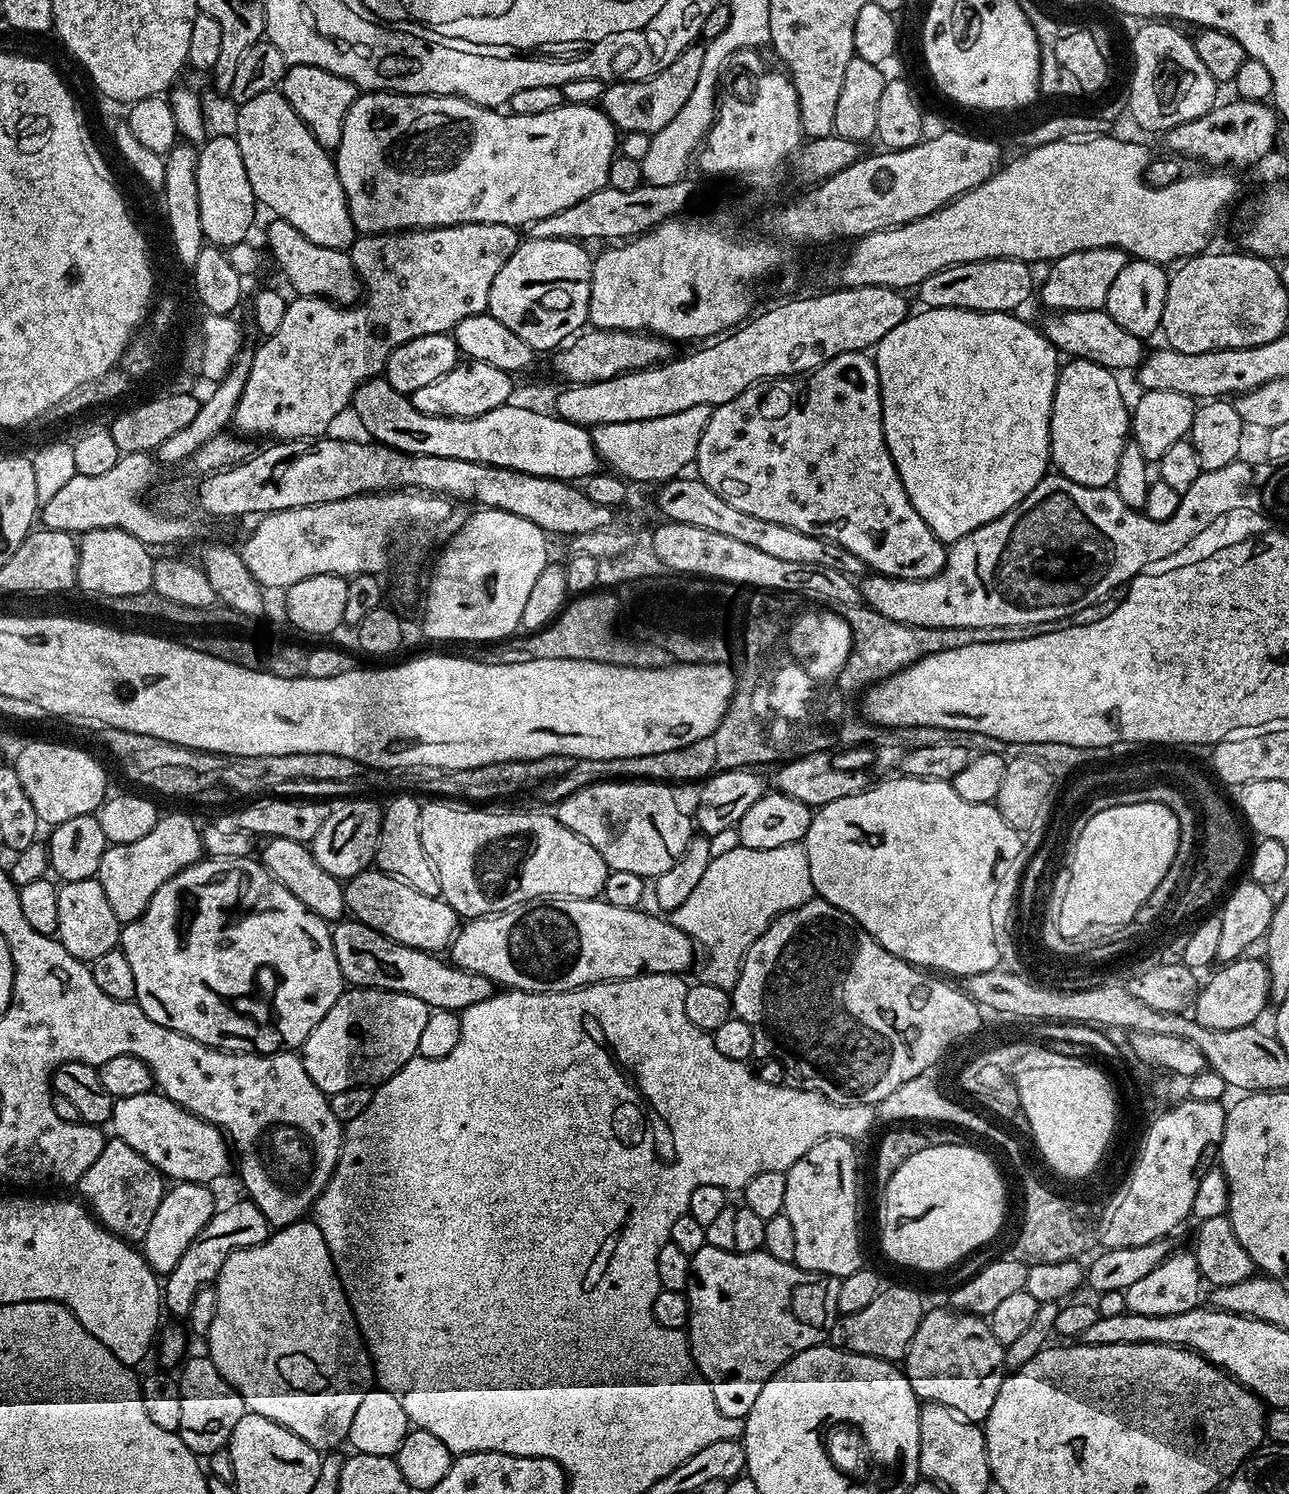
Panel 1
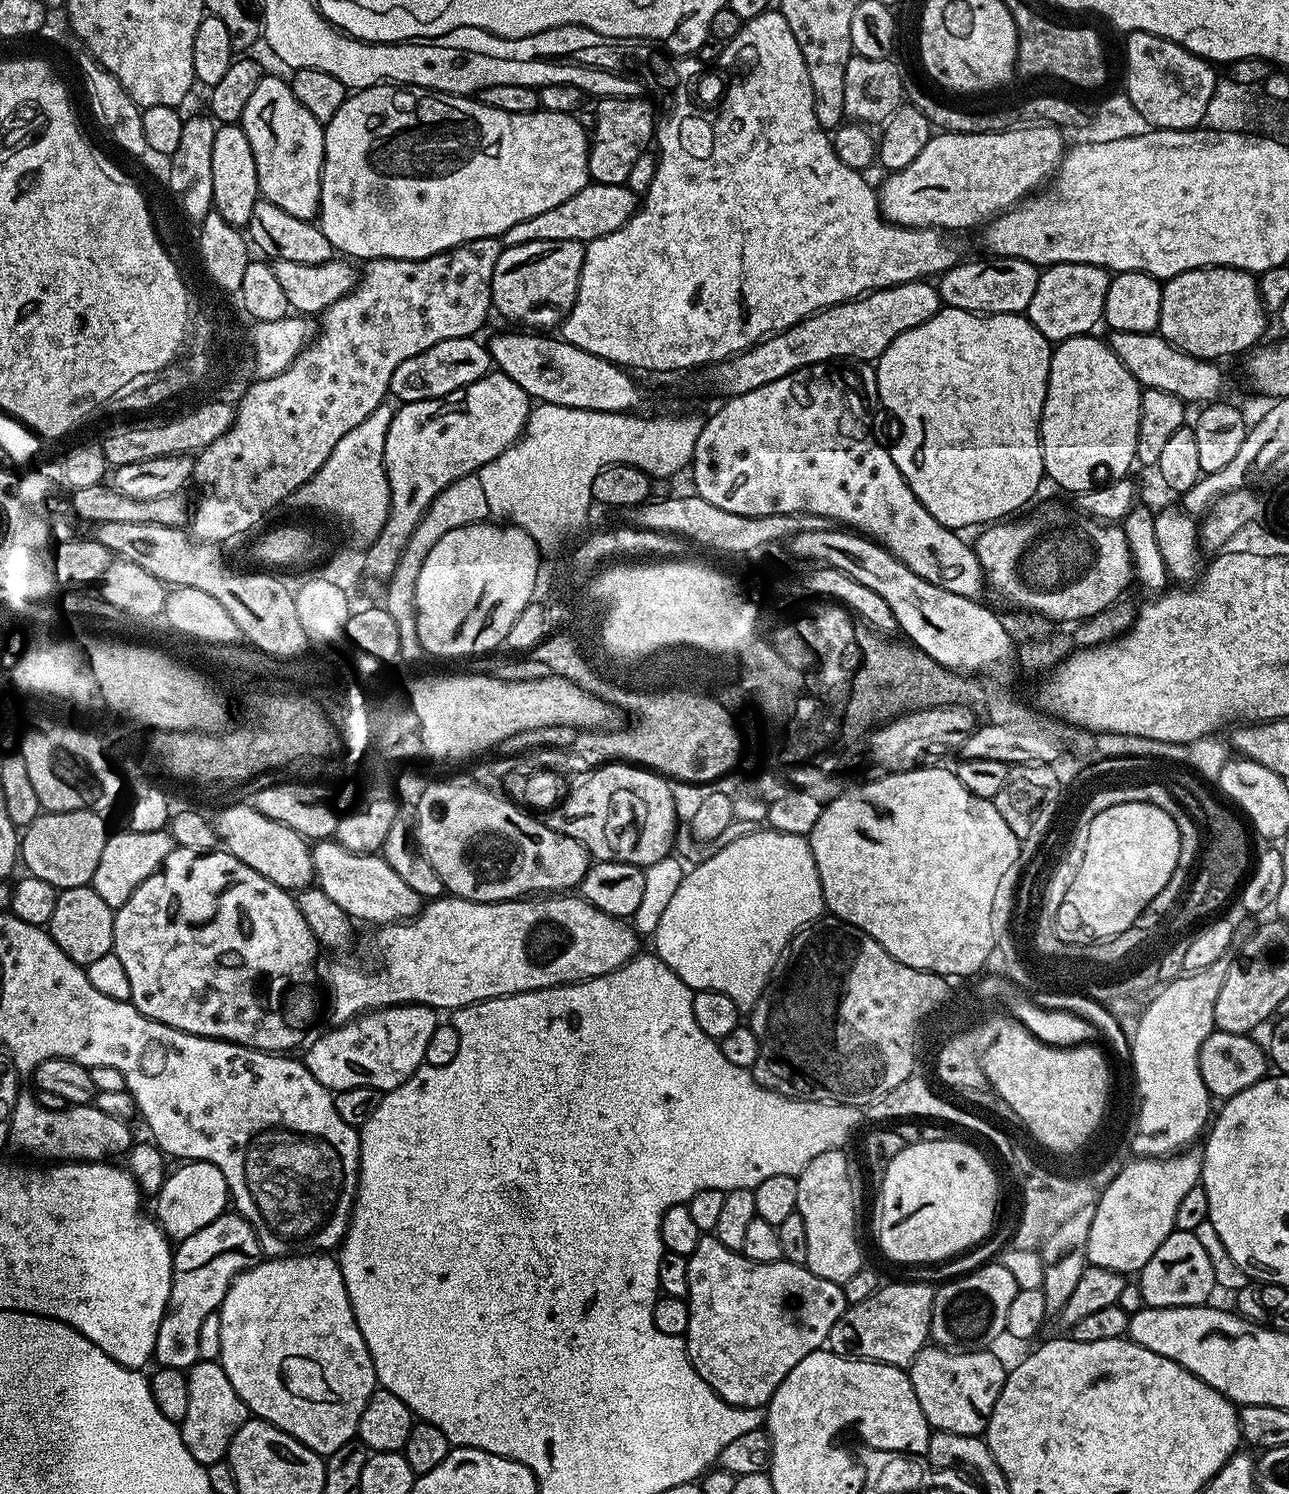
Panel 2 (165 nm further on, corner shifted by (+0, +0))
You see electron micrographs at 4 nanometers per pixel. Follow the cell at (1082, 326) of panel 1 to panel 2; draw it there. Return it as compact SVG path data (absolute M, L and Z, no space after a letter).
M1112 332L1107 337L1108 343L1118 354L1122 366L1134 374L1134 378L1144 387L1154 390L1166 390L1174 394L1180 400L1191 402L1191 400L1204 400L1200 402L1212 402L1223 386L1224 380L1216 369L1215 363L1207 360L1199 360L1197 356L1186 354L1180 348L1175 348L1170 341L1156 332Z

